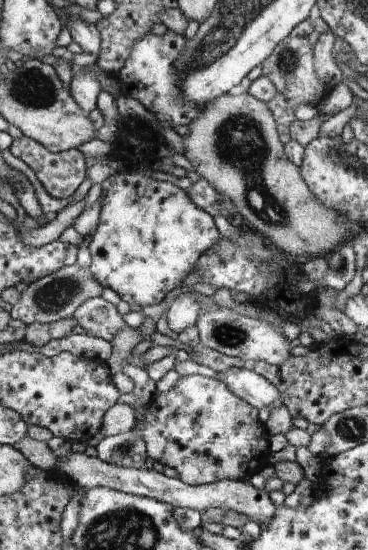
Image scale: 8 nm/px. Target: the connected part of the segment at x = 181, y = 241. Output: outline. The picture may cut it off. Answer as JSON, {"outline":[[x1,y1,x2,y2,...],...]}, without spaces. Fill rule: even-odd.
{"outline":[[143,164,143,168,139,168,139,170,125,170,123,169,122,171,119,171,117,174,113,174,113,176,110,176,105,180,105,182,102,182,101,187,101,198,102,198,102,211,100,214,100,221,97,227,97,230,95,231,95,234,91,236,91,239,89,239,89,252,91,254,90,258,93,262,91,262,89,269,90,271,99,279,99,282,102,284,103,287,109,287,115,290,117,294,120,294,120,297,127,303,129,303,131,306,133,305,139,305,139,306,147,306,147,304,161,304,163,300,165,300,165,296,171,292,171,290,177,290,179,287,179,284,189,276,189,274,193,271,193,266,196,265,196,262,200,260,202,257,202,254,206,251,209,250,211,247,215,246,220,240,221,240,221,234,219,234,219,230,215,228,215,220,213,220,213,215,209,214,209,211,203,210,200,206,197,206,194,202,193,199,189,196,189,193,186,192,185,190,182,190,181,188,178,188,177,186,164,182,164,181,159,181,155,180,155,178,151,178,151,174,149,174,149,168,151,168,152,171,152,166,149,166,149,164]]}

